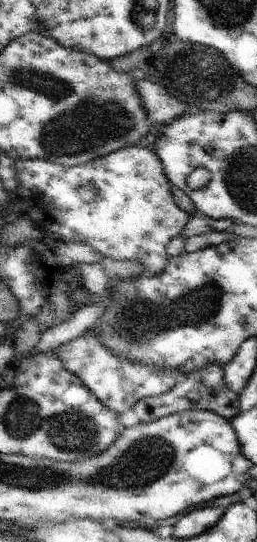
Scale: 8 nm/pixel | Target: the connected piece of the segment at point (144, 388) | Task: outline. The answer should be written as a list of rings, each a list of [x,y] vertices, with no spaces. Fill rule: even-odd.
[[[88,328],[78,338],[62,344],[53,351],[59,356],[64,366],[81,378],[81,381],[104,403],[107,409],[112,409],[120,416],[130,410],[139,400],[165,393],[184,378],[179,371],[152,369],[143,363],[132,362],[131,359],[113,355],[109,349],[102,346],[95,335],[95,328]]]

